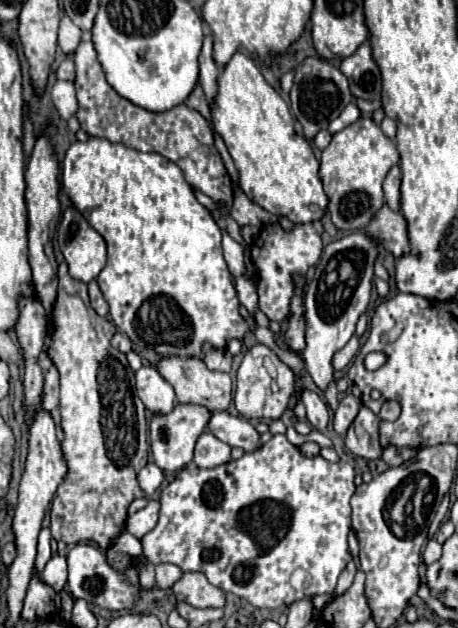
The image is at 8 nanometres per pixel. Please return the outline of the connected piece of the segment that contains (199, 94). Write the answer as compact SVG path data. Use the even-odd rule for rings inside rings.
M196 84L196 88L192 90L192 94L186 98L186 102L184 102L186 106L190 106L190 108L194 108L194 110L198 110L198 112L202 112L202 116L206 116L208 120L210 120L210 110L208 110L208 100L206 100L206 96L204 96L204 92L202 92L202 86L200 84Z

